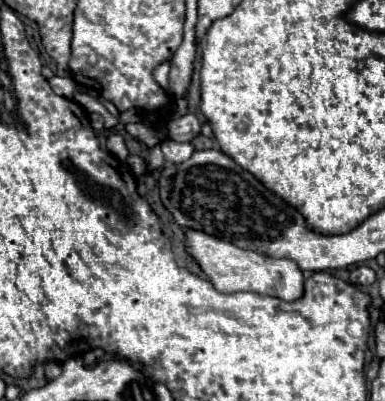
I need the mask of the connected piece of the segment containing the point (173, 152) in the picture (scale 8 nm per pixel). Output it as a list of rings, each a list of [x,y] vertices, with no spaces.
[[[163,141],[163,157],[167,163],[183,163],[193,155],[195,147],[191,143],[177,143],[177,141]]]

